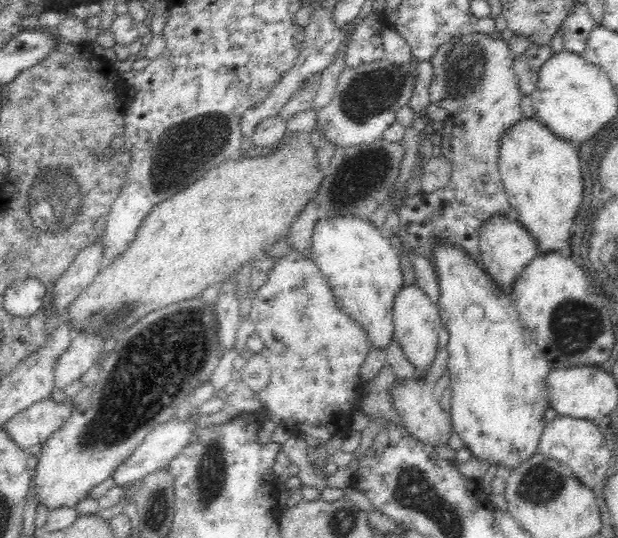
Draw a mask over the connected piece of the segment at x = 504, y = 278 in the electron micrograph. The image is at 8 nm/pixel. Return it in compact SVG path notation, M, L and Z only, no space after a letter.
M493 214L479 227L478 247L481 267L500 286L505 296L511 292L517 276L537 254L538 244L531 233L516 220L514 215Z

